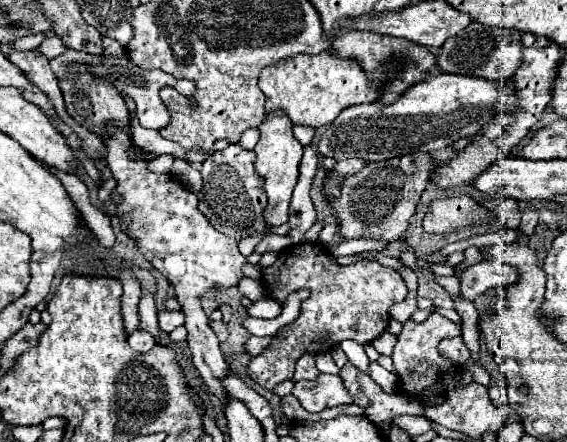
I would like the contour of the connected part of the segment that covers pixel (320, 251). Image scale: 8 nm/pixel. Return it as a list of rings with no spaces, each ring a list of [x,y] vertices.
[[[308,241],[282,249],[276,263],[262,271],[262,285],[266,295],[280,305],[284,305],[288,295],[294,291],[308,289],[312,293],[312,297],[302,301],[298,319],[284,325],[274,335],[272,343],[246,365],[248,377],[268,391],[272,391],[278,383],[292,379],[294,365],[304,353],[316,355],[330,351],[344,339],[354,339],[360,345],[374,341],[388,327],[390,305],[404,301],[408,295],[408,289],[396,269],[384,267],[378,261],[358,261],[342,267],[328,255],[328,249],[322,243]]]

